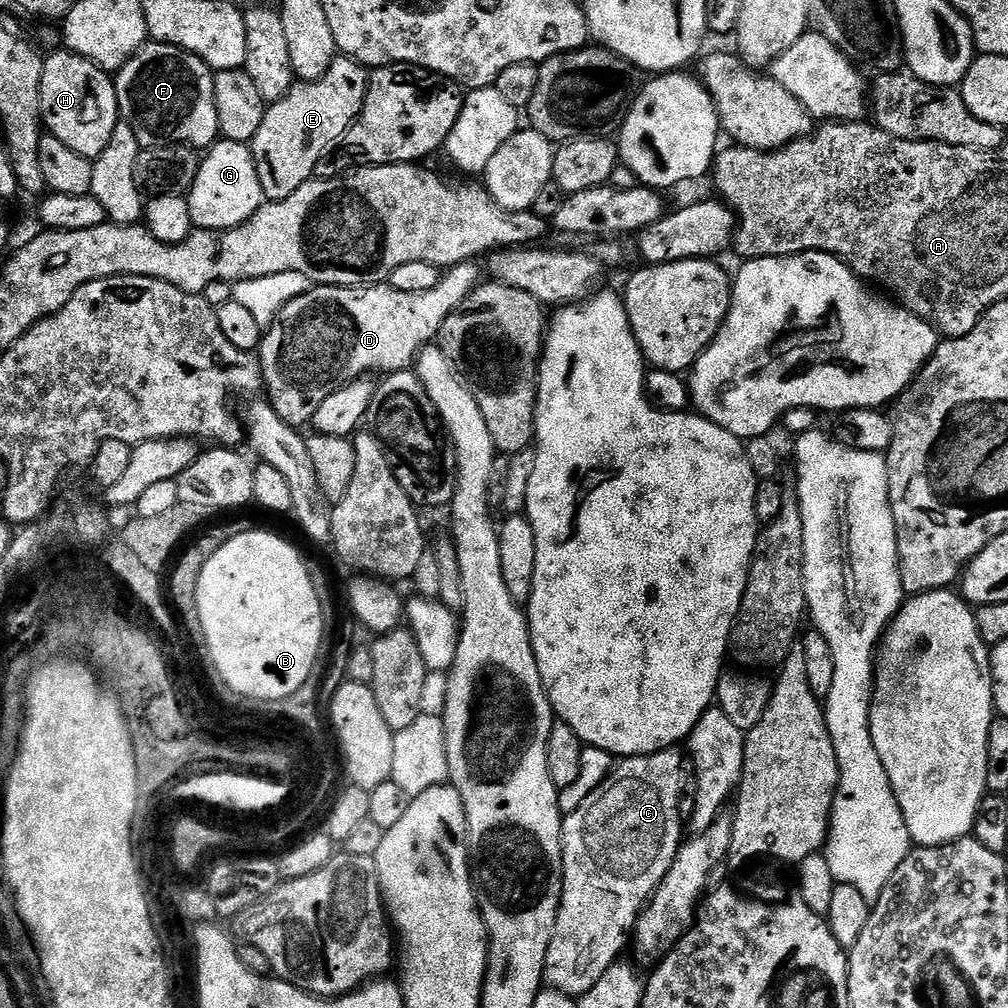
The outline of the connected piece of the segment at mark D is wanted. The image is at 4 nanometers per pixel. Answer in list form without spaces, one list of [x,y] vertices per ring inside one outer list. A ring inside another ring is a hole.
[[[476,262],[455,264],[441,275],[430,290],[407,292],[394,290],[387,283],[363,288],[347,288],[333,284],[309,287],[306,294],[286,302],[275,322],[261,335],[258,349],[260,373],[264,375],[263,391],[278,415],[293,426],[304,426],[313,414],[342,386],[367,377],[368,372],[391,374],[411,369],[420,351],[439,337],[440,327],[453,310],[481,283]]]

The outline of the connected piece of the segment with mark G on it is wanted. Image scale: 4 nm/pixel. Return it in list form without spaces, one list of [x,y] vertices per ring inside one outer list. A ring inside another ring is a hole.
[[[217,140],[201,159],[198,178],[186,199],[190,206],[190,218],[196,228],[227,230],[245,224],[265,203],[251,147],[233,140]]]

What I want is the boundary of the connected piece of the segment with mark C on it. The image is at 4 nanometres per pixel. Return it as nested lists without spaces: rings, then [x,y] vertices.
[[[679,747],[663,748],[649,756],[621,759],[602,786],[598,786],[578,810],[563,817],[560,841],[564,885],[544,967],[544,984],[549,989],[579,998],[595,986],[612,964],[617,963],[619,956],[616,955],[623,950],[627,940],[629,943],[637,918],[658,890],[662,878],[666,878],[680,849],[680,771],[684,764],[686,768],[686,756]]]

